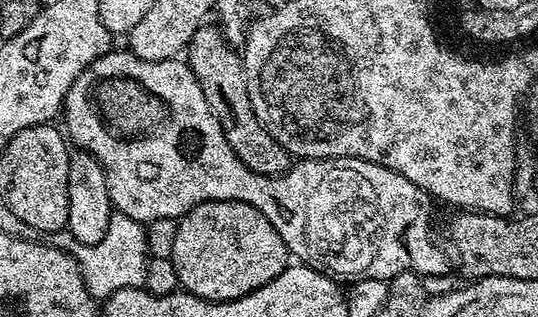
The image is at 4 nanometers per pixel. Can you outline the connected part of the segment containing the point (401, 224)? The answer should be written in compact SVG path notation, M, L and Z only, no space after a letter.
M110 51L104 53L101 57L96 57L85 70L81 72L79 77L71 83L71 87L67 91L65 96L65 103L63 106L63 118L65 117L65 125L63 124L64 132L67 134L68 140L72 142L74 146L80 152L90 153L98 163L103 167L105 172L105 178L107 179L107 191L110 193L110 203L112 208L118 213L122 213L125 216L129 216L135 221L140 221L142 223L148 223L148 221L169 221L172 219L180 219L185 213L191 211L192 208L196 207L197 204L207 203L209 200L235 200L242 201L243 203L250 204L251 207L255 207L256 210L261 211L263 215L267 217L268 222L271 223L272 227L275 227L276 231L279 233L280 238L286 243L286 247L289 249L290 254L300 264L310 265L312 269L320 269L323 273L328 273L330 277L334 279L342 279L341 277L349 277L348 279L358 279L370 277L373 280L379 280L383 282L392 281L395 275L400 273L418 273L423 279L430 279L429 277L437 277L440 273L445 273L449 269L450 258L447 256L445 258L445 253L440 249L439 246L433 242L433 229L429 226L429 204L431 204L430 198L426 194L421 192L421 188L415 183L411 183L411 179L407 179L403 175L399 175L395 171L391 171L385 165L380 165L379 163L371 163L367 159L359 159L358 157L310 157L308 159L297 159L290 164L290 167L286 173L280 175L270 175L267 173L256 173L251 169L251 167L245 165L243 159L239 159L239 155L235 155L235 151L231 147L231 143L227 143L227 135L223 131L223 127L219 127L219 119L215 119L215 115L211 111L211 107L207 103L207 99L203 95L203 87L199 87L199 83L195 79L195 75L190 71L188 64L184 60L174 59L172 61L148 61L147 59L139 59L136 57L132 51L124 51L125 53L116 53L116 51Z

